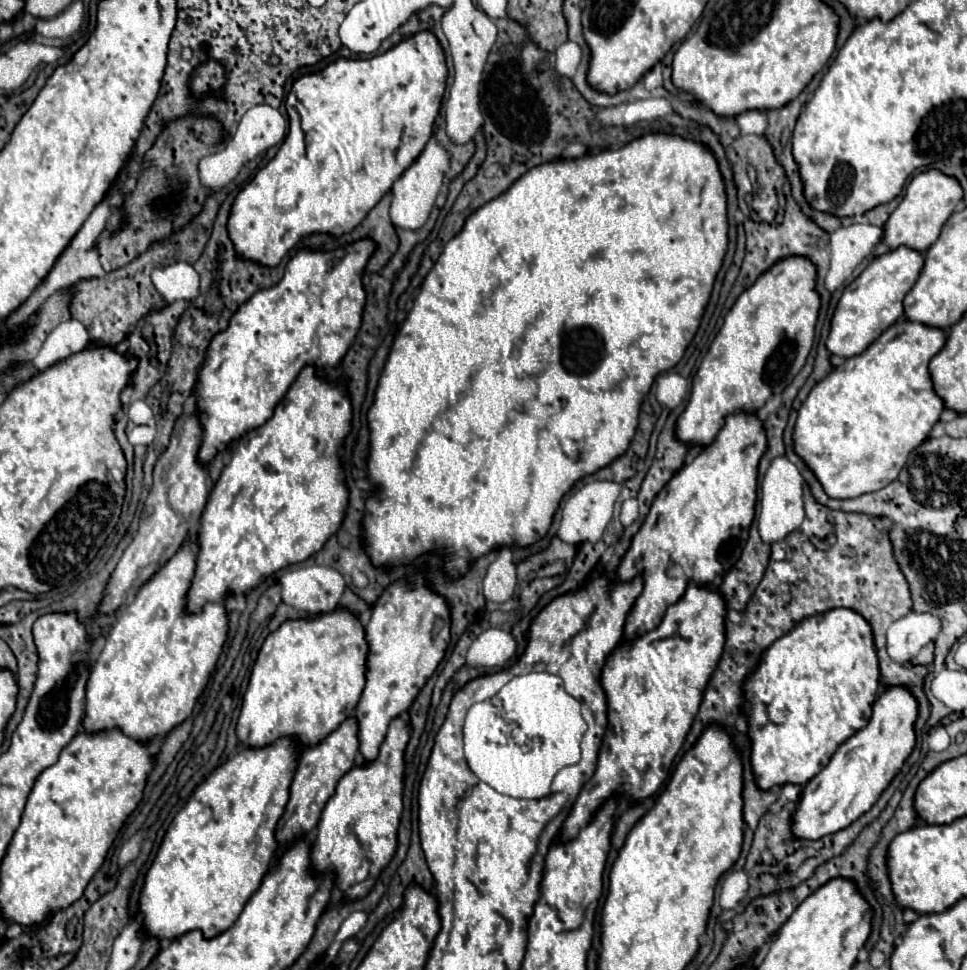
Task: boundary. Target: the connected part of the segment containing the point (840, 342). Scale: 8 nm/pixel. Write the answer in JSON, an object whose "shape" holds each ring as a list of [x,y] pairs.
{"shape":[[[899,246],[891,252],[877,256],[843,292],[835,316],[831,320],[831,332],[827,338],[827,348],[831,354],[855,356],[861,354],[885,328],[895,324],[903,316],[903,298],[917,282],[925,256],[919,250]]]}

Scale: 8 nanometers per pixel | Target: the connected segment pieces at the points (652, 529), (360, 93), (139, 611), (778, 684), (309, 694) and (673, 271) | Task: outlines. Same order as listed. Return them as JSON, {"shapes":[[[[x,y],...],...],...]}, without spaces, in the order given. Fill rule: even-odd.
{"shapes":[[[[739,410],[727,416],[715,440],[691,464],[685,464],[657,494],[629,552],[621,560],[615,580],[643,574],[643,592],[627,616],[625,638],[653,630],[665,610],[675,604],[689,582],[711,584],[737,562],[749,538],[757,502],[757,466],[767,450],[767,432],[755,412]]],[[[423,30],[423,32],[417,32],[411,38],[403,40],[401,44],[393,46],[385,54],[379,54],[379,56],[373,56],[373,58],[367,58],[367,60],[339,58],[337,62],[329,64],[325,70],[321,70],[317,74],[301,76],[299,80],[295,80],[291,92],[287,94],[287,100],[285,100],[285,108],[287,108],[287,114],[289,114],[289,120],[291,120],[289,134],[287,134],[285,142],[281,144],[279,152],[275,154],[275,158],[265,168],[261,168],[255,174],[255,178],[237,194],[235,204],[231,208],[229,234],[231,234],[231,240],[237,248],[237,252],[241,252],[241,256],[245,256],[247,260],[257,260],[259,264],[265,264],[265,266],[277,266],[283,260],[283,256],[303,236],[309,236],[313,232],[329,232],[329,234],[339,236],[339,234],[345,234],[345,232],[353,230],[367,216],[367,212],[391,190],[393,182],[405,172],[405,168],[409,168],[409,164],[413,164],[413,160],[421,154],[421,150],[425,148],[425,144],[433,136],[433,126],[435,126],[435,120],[439,116],[441,100],[443,100],[443,94],[445,94],[447,74],[449,74],[449,70],[447,70],[447,64],[445,64],[445,52],[443,52],[437,36],[431,30]]],[[[197,536],[183,542],[183,546],[171,556],[171,560],[137,590],[133,604],[125,606],[119,612],[117,622],[113,624],[111,634],[107,638],[107,644],[89,676],[83,718],[87,732],[121,728],[123,734],[147,742],[159,734],[173,730],[191,714],[197,698],[209,682],[211,672],[215,670],[215,664],[223,652],[223,644],[229,632],[229,618],[225,610],[229,594],[225,594],[225,598],[219,602],[207,602],[197,614],[187,610],[187,592],[195,576],[197,552]]],[[[835,608],[835,610],[827,610],[823,614],[811,616],[809,620],[803,620],[801,624],[797,624],[797,628],[793,628],[793,632],[781,636],[781,640],[777,640],[777,644],[773,644],[773,648],[769,648],[769,652],[765,652],[765,660],[761,660],[761,668],[757,668],[757,672],[753,672],[753,680],[745,680],[745,694],[747,694],[747,706],[749,706],[751,764],[753,764],[757,786],[761,790],[769,790],[773,786],[781,786],[787,782],[807,784],[813,776],[817,776],[817,772],[827,766],[827,762],[831,760],[835,750],[869,722],[871,704],[875,702],[877,692],[879,692],[879,676],[881,676],[879,658],[877,658],[877,650],[875,650],[875,642],[873,642],[871,624],[859,612],[855,612],[851,608]]],[[[335,608],[331,612],[285,620],[275,632],[271,632],[253,664],[249,688],[243,696],[243,706],[237,722],[237,738],[247,746],[267,746],[281,736],[295,734],[301,744],[317,744],[321,736],[327,736],[353,714],[361,688],[365,688],[369,644],[361,620],[347,608]]],[[[657,132],[635,138],[623,148],[607,148],[581,158],[559,158],[539,164],[515,180],[507,192],[473,212],[461,232],[445,244],[443,254],[427,274],[391,346],[375,402],[367,414],[371,430],[369,478],[383,488],[367,500],[365,508],[365,540],[369,540],[373,560],[377,564],[389,564],[389,560],[405,564],[423,552],[443,552],[445,572],[455,578],[469,568],[471,560],[495,546],[529,546],[543,538],[563,494],[579,478],[607,466],[627,450],[637,428],[643,396],[649,392],[655,376],[673,368],[693,340],[727,252],[727,230],[725,182],[713,152],[695,140]],[[661,200],[671,202],[665,202],[667,206],[663,208]]]]}

